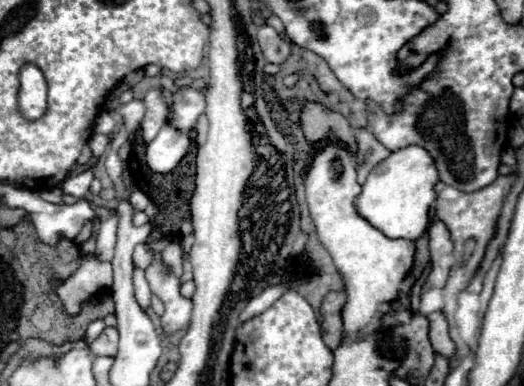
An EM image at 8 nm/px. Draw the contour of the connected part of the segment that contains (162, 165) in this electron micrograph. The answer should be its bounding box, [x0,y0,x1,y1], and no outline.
[147,120,193,174]

